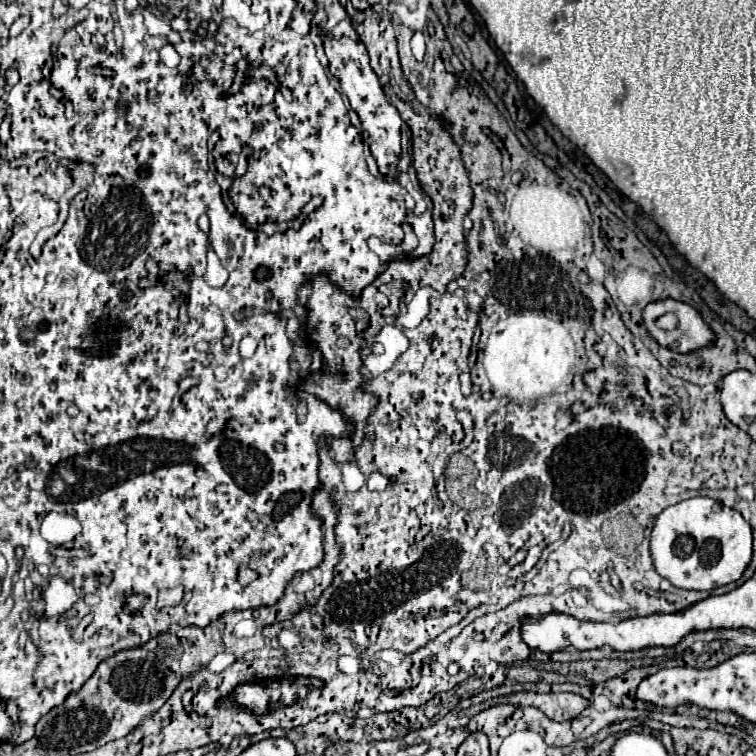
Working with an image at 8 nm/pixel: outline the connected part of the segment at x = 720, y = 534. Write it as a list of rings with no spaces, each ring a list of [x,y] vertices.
[[[688,498],[662,510],[650,534],[656,572],[684,590],[712,590],[740,580],[752,558],[752,528],[740,512],[712,498]]]

